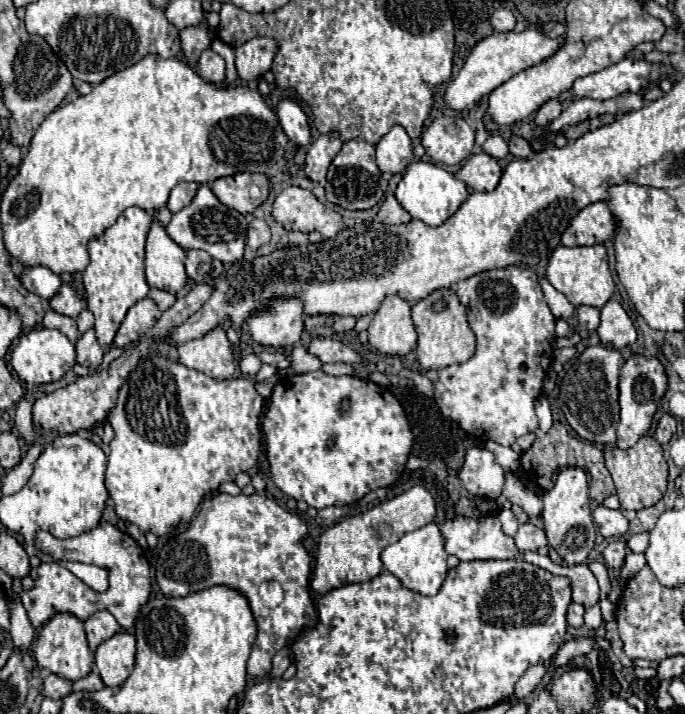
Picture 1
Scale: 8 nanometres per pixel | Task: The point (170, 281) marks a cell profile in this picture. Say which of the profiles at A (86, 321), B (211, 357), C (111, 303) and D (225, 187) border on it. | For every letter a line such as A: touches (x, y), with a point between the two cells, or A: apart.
A: apart
B: apart
C: touches (145, 255)
D: apart

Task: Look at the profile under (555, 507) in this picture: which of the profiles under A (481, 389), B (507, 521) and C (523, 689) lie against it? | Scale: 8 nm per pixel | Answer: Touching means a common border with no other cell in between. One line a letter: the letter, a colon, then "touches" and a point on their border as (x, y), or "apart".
A: apart
B: apart
C: apart

